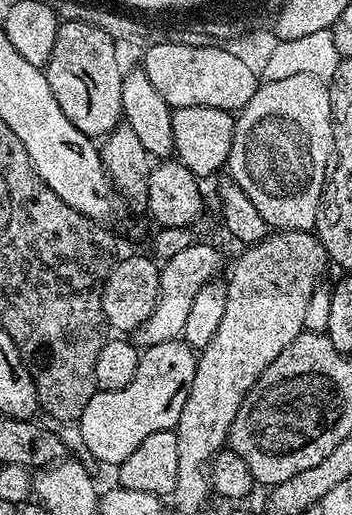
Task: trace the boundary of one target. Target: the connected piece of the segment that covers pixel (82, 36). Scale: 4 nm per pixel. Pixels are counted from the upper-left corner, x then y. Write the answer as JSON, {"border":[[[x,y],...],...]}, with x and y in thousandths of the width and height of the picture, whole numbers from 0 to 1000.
{"border":[[[239,43],[165,45],[156,89],[145,89],[139,118],[122,128],[145,183],[168,198],[168,214],[190,221],[213,245],[256,268],[295,268],[347,239],[344,151],[349,130],[332,118],[335,87],[276,50]]]}

